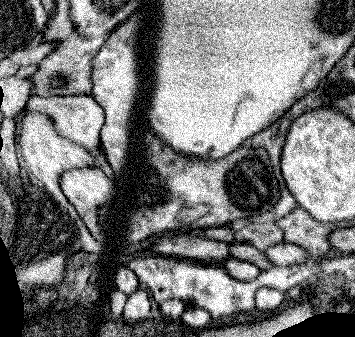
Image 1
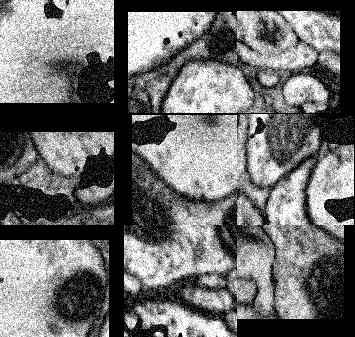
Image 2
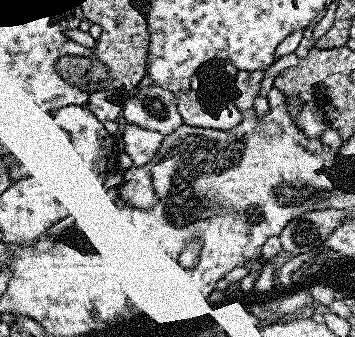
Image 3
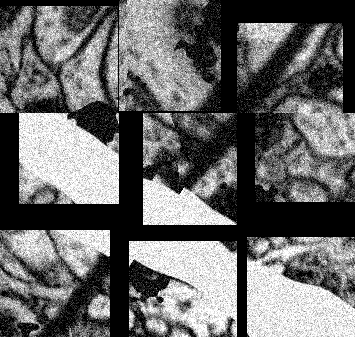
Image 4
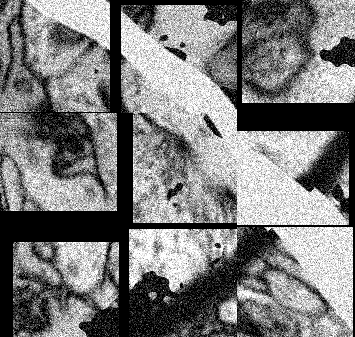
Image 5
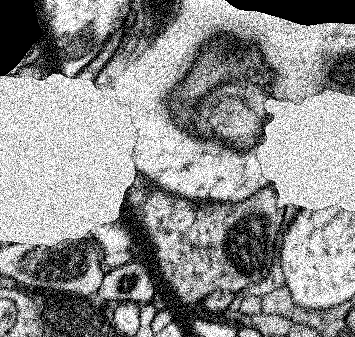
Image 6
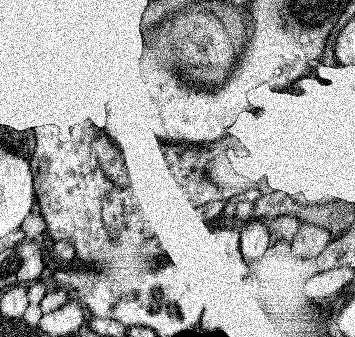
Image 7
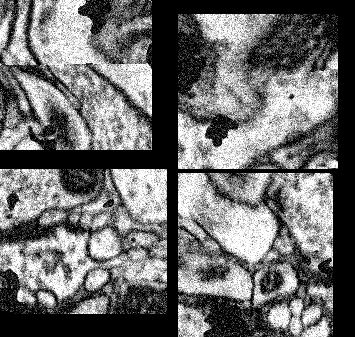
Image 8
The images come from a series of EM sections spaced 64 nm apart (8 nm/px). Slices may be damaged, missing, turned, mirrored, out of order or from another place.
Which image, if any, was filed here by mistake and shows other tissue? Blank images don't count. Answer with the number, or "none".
3

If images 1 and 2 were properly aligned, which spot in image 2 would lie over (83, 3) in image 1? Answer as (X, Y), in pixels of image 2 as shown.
(261, 140)

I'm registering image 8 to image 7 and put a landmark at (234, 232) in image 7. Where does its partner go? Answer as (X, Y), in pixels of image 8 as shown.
(81, 238)

